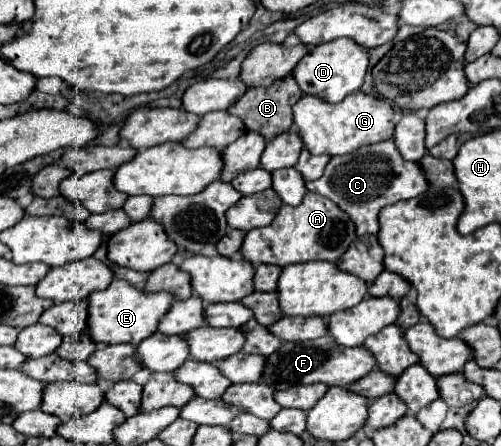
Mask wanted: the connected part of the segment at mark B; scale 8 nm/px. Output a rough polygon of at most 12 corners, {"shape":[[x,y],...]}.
{"shape":[[286,76],[270,88],[248,88],[228,112],[264,140],[292,126],[302,96]]}

